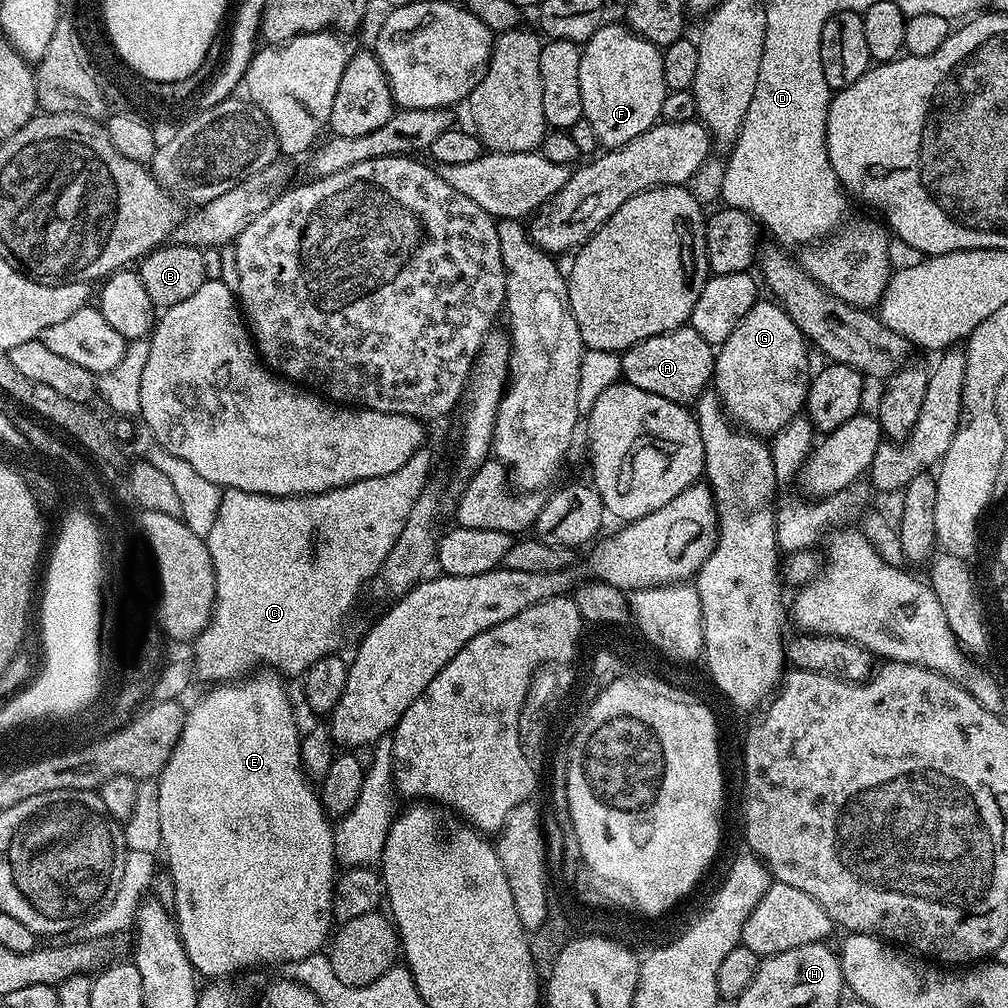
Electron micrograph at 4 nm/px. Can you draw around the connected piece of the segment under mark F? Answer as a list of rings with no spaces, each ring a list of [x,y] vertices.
[[[605,22],[590,39],[584,41],[580,50],[578,86],[582,89],[584,119],[594,126],[597,141],[605,149],[620,148],[626,142],[638,138],[638,134],[654,127],[660,120],[662,102],[669,94],[666,78],[662,78],[661,49],[632,31],[624,22]]]

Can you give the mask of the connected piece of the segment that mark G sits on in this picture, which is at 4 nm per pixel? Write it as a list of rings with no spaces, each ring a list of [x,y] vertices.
[[[757,299],[746,318],[734,326],[734,334],[719,345],[714,373],[715,387],[727,411],[764,438],[775,437],[795,416],[801,415],[814,375],[814,367],[808,361],[810,344],[804,332],[798,330],[784,308],[768,300]]]

